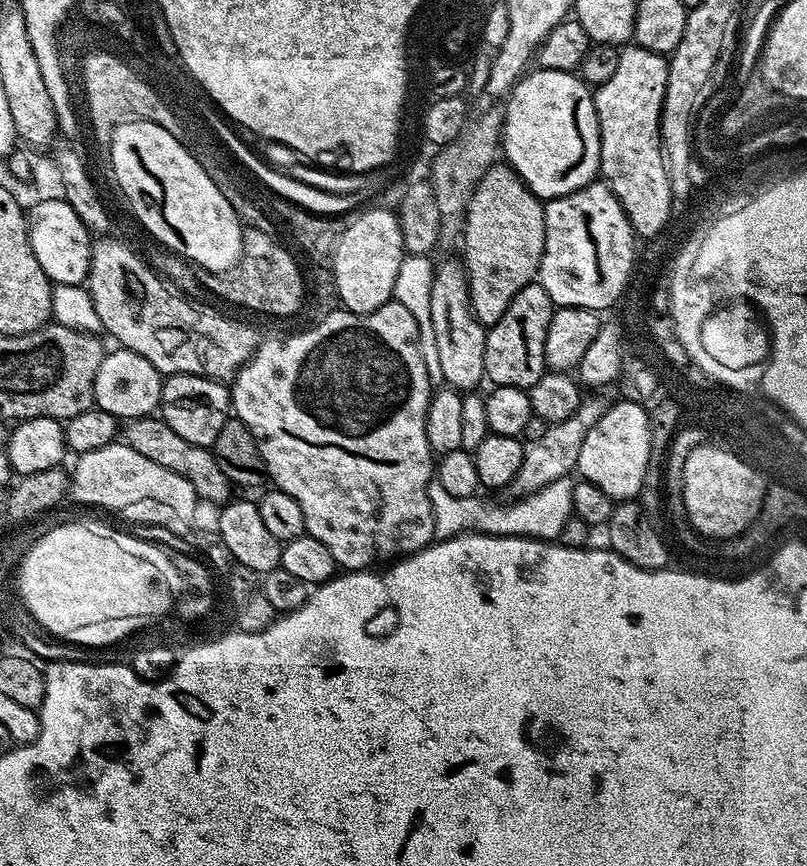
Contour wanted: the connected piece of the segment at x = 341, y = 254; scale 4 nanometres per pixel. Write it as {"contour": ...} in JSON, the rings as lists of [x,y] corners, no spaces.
{"contour":[[[372,208],[369,212],[361,211],[357,220],[343,225],[343,232],[337,237],[332,249],[330,261],[334,282],[337,286],[339,303],[349,312],[357,312],[360,316],[369,316],[374,310],[393,299],[394,281],[398,278],[398,266],[402,266],[404,257],[404,243],[400,229],[400,217],[395,211],[388,208]]]}

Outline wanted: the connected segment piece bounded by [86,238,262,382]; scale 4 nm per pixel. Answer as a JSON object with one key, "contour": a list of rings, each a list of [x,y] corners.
{"contour":[[[97,239],[92,245],[92,261],[86,281],[94,310],[98,310],[101,329],[105,333],[108,331],[119,347],[142,354],[142,358],[146,358],[146,362],[150,362],[150,366],[157,368],[165,377],[209,376],[212,380],[231,381],[241,366],[256,353],[262,336],[250,325],[231,320],[228,316],[219,316],[212,308],[195,308],[189,297],[169,287],[155,271],[152,273],[126,245],[106,239]]]}

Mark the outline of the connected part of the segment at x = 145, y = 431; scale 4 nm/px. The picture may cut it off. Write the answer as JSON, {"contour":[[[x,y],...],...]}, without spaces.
{"contour":[[[153,414],[127,421],[122,428],[122,440],[130,446],[130,450],[138,450],[142,458],[150,458],[150,462],[158,462],[158,466],[174,470],[174,474],[182,474],[182,478],[186,478],[190,486],[194,486],[197,497],[201,500],[209,500],[220,506],[233,495],[233,485],[229,484],[226,474],[218,470],[218,462],[212,457],[211,451],[186,442],[186,438],[170,430],[170,426],[166,426],[166,422],[161,420],[159,415]]]}

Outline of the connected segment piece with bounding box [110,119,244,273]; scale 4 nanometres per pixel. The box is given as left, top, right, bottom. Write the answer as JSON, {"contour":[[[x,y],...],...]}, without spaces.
{"contour":[[[129,119],[112,129],[110,154],[112,172],[116,175],[115,187],[128,192],[131,215],[136,215],[141,226],[158,243],[165,244],[169,253],[191,262],[196,268],[206,272],[226,273],[239,262],[244,248],[244,228],[238,214],[194,156],[182,148],[182,144],[174,135],[154,122]]]}

